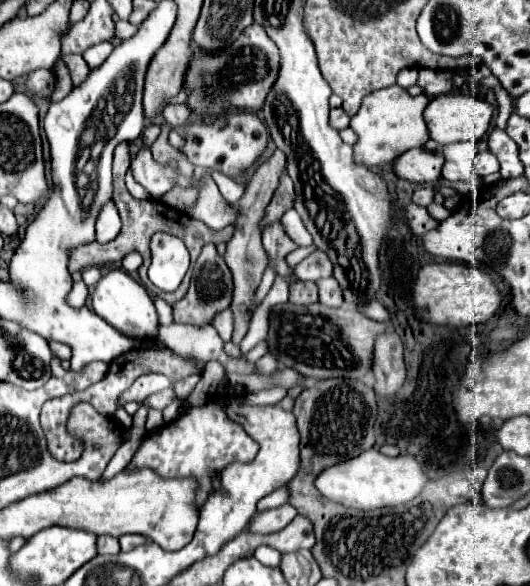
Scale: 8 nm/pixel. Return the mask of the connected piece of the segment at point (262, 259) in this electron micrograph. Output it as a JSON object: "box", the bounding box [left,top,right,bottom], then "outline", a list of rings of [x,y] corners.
{"box":[224,150,286,344],"outline":[[[276,150],[268,160],[264,160],[252,174],[246,192],[242,196],[242,200],[238,200],[234,206],[240,210],[240,216],[236,220],[236,232],[232,236],[232,240],[226,244],[226,252],[224,252],[224,260],[232,270],[234,276],[234,292],[232,292],[232,302],[230,302],[230,310],[234,314],[234,332],[232,332],[232,342],[240,344],[240,340],[244,338],[246,330],[248,330],[248,322],[250,322],[250,314],[254,308],[254,296],[256,296],[256,288],[260,286],[262,274],[268,266],[268,258],[266,252],[262,250],[262,232],[258,228],[260,220],[264,218],[264,210],[274,194],[274,190],[280,184],[280,176],[286,170],[286,156],[282,154],[282,150]]]}

